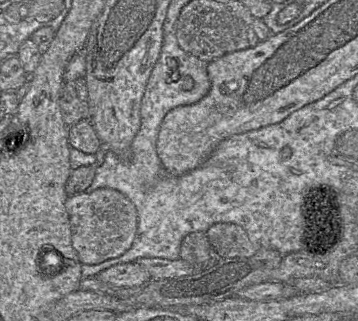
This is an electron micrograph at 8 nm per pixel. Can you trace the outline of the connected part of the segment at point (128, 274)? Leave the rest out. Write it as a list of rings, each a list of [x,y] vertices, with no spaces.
[[[137,262],[114,265],[100,272],[96,278],[115,288],[144,286],[152,280],[149,272]]]

